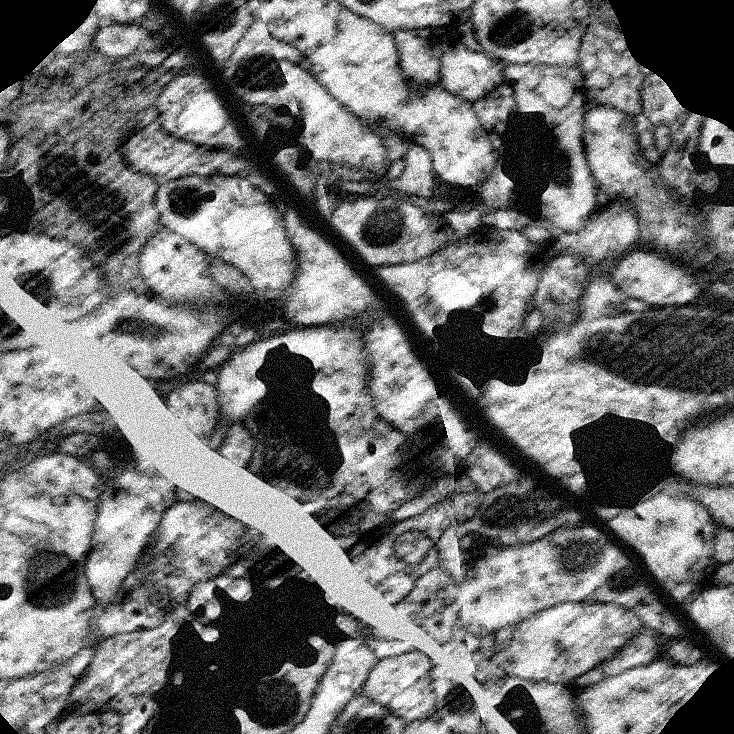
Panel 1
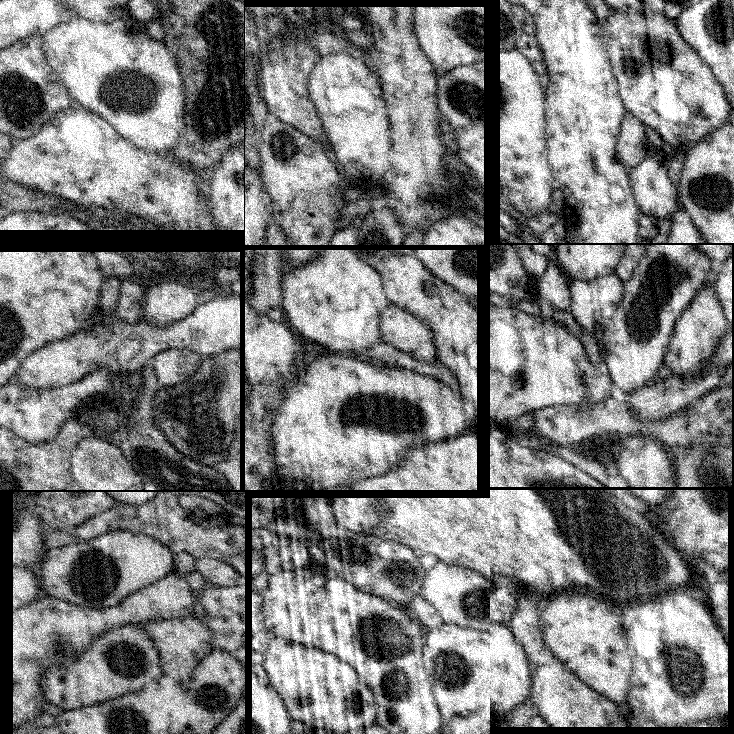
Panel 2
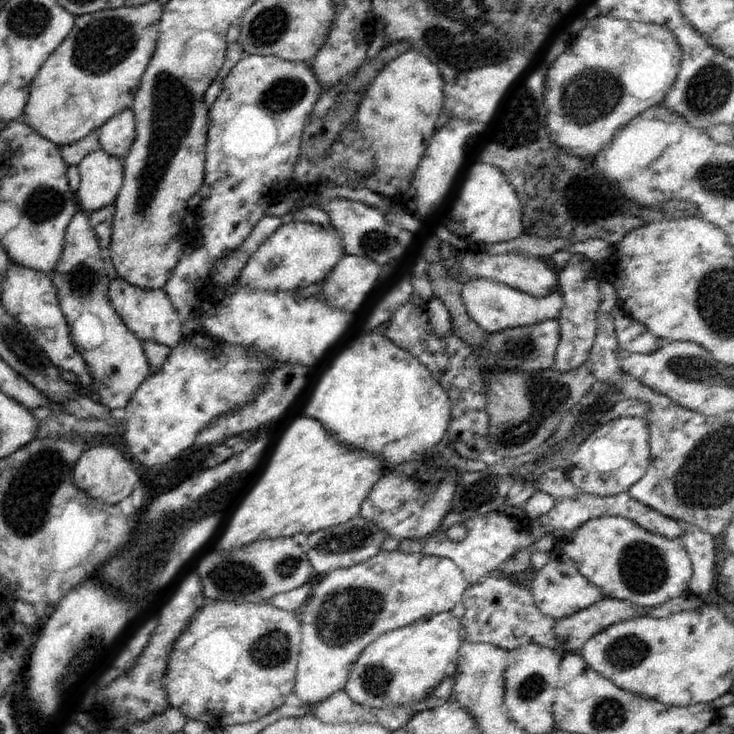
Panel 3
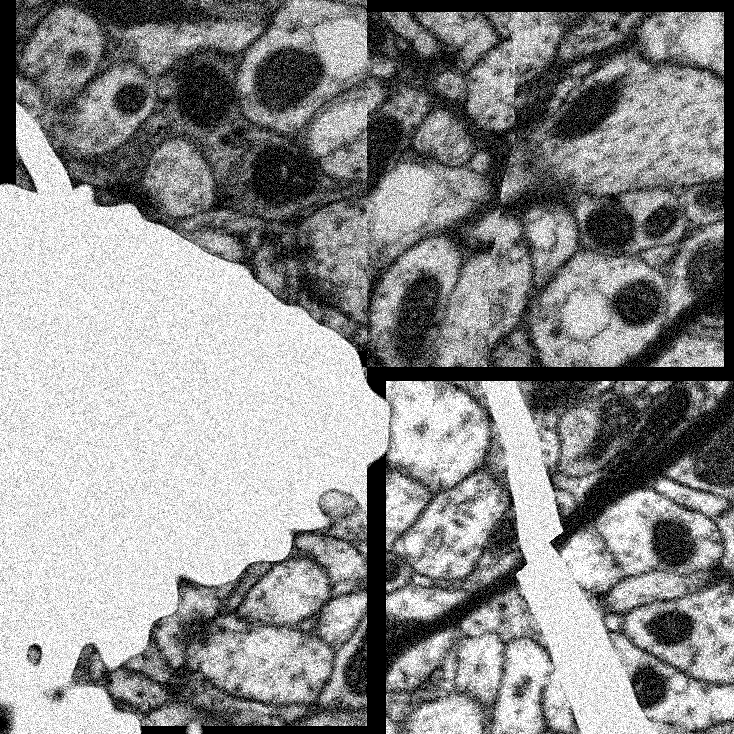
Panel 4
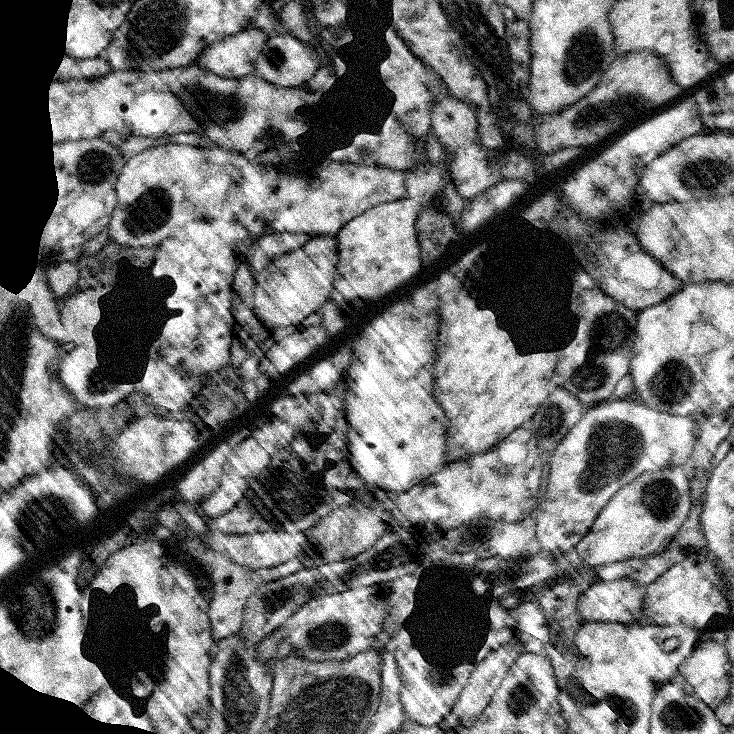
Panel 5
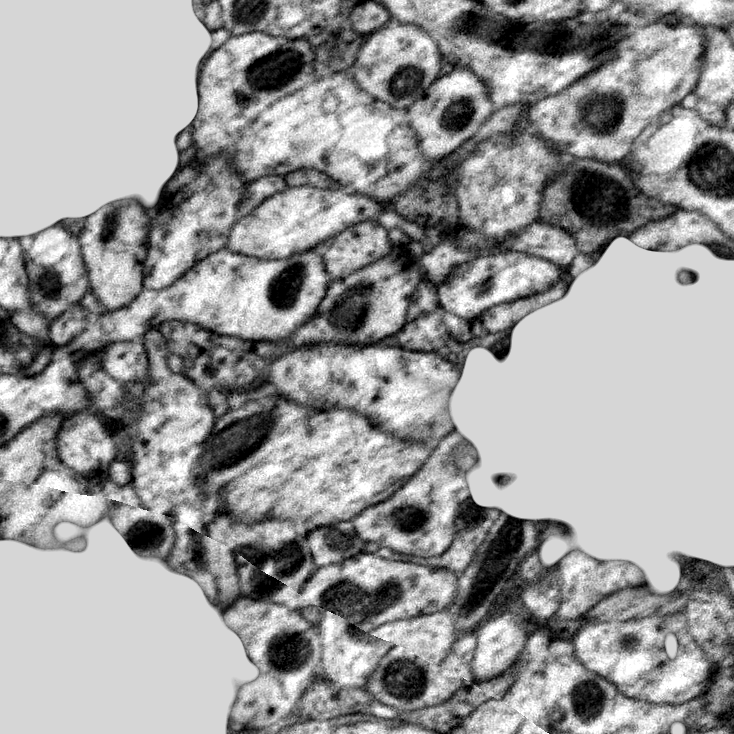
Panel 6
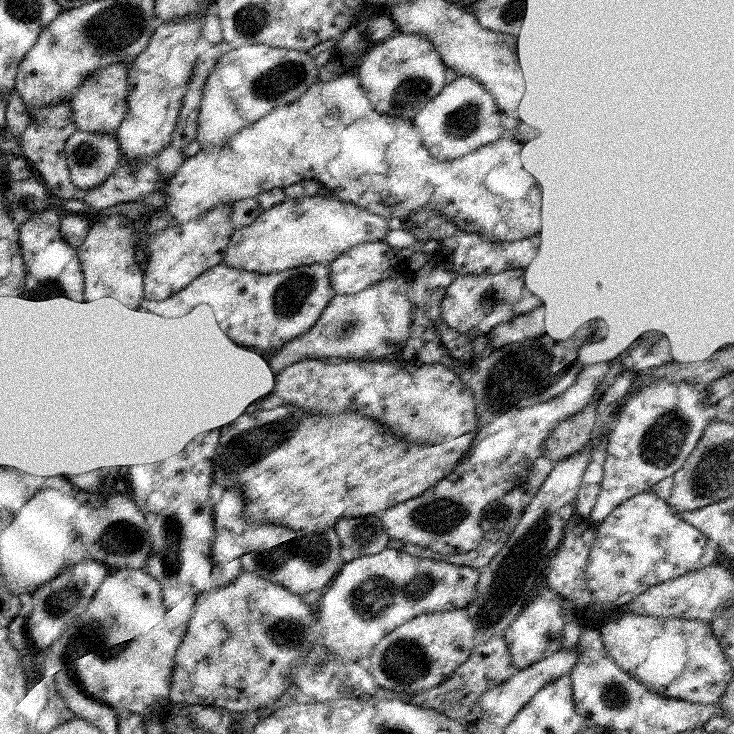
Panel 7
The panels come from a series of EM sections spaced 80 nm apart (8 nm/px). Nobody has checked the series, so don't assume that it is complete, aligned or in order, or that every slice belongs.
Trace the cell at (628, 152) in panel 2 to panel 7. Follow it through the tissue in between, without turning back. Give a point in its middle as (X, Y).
(100, 106)

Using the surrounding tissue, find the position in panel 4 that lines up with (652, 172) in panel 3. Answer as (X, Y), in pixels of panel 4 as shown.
(343, 151)

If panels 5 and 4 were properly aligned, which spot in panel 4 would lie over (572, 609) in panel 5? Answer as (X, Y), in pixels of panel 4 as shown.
(506, 621)

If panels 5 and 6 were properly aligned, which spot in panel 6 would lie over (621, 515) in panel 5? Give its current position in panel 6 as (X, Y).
(404, 640)

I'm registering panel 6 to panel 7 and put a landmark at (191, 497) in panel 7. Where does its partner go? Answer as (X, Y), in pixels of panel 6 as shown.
(191, 482)

